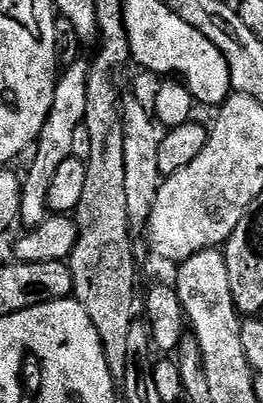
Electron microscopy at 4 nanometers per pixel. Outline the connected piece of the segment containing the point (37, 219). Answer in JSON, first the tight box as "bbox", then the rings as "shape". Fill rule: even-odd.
{"bbox":[20,58,90,229],"shape":[[[80,58],[74,65],[64,69],[57,77],[57,85],[55,86],[55,98],[51,102],[51,110],[47,114],[47,122],[43,122],[43,130],[37,135],[33,152],[33,165],[29,168],[29,173],[24,173],[23,183],[21,186],[21,215],[20,223],[26,229],[37,228],[44,220],[48,220],[51,213],[49,211],[49,203],[47,202],[47,194],[51,190],[51,180],[55,178],[55,170],[59,170],[59,166],[63,166],[63,162],[67,162],[67,158],[74,155],[73,143],[77,140],[77,131],[82,131],[85,115],[87,114],[87,78],[89,77],[90,61]]]}

